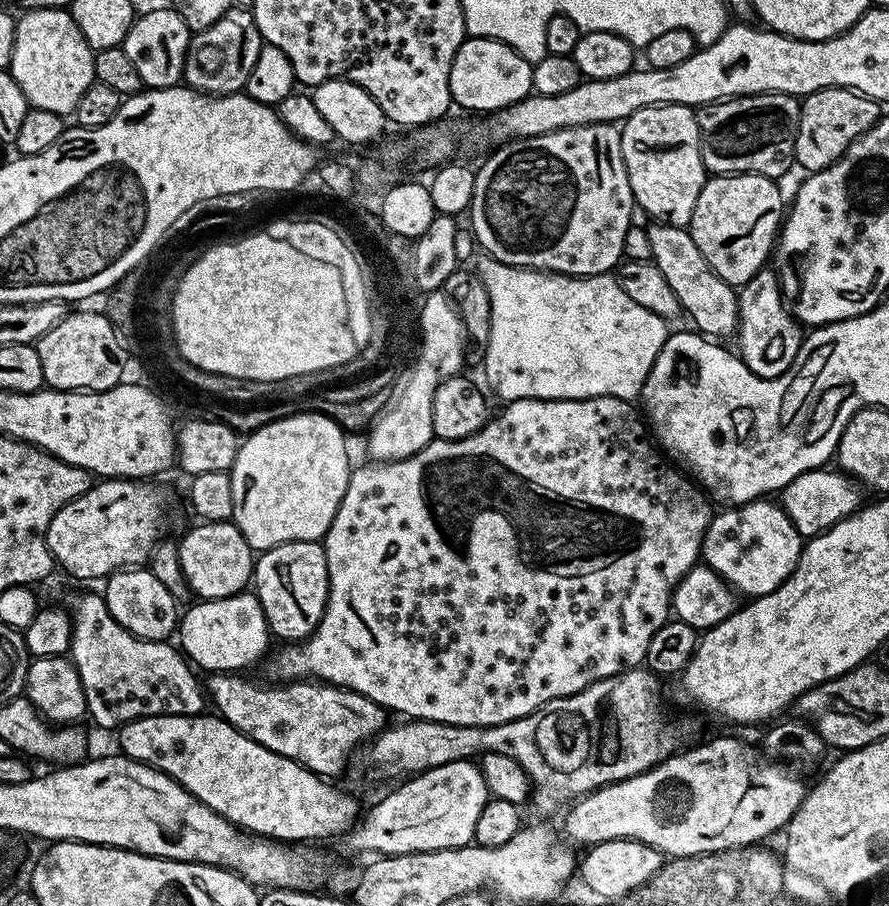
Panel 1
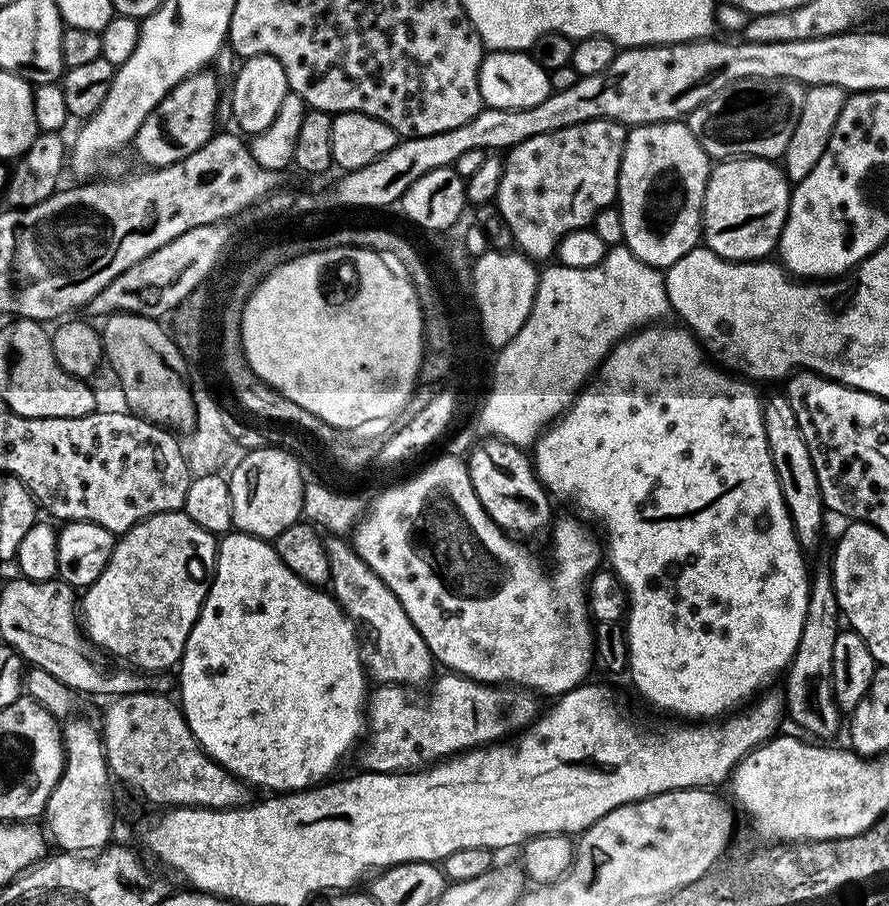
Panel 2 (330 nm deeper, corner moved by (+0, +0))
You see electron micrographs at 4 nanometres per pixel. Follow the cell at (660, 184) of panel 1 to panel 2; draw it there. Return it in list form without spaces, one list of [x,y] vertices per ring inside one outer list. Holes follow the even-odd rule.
[[[687,123],[641,124],[625,135],[616,200],[622,214],[624,244],[639,260],[646,262],[651,268],[666,270],[671,264],[678,262],[682,254],[701,243],[704,191],[709,171],[710,157],[704,153]]]

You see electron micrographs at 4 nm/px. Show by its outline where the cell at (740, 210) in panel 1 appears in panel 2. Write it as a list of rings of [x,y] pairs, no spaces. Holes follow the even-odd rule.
[[[755,158],[719,161],[709,171],[704,191],[703,243],[723,260],[771,257],[777,251],[782,226],[788,217],[789,199],[790,181],[779,163]]]

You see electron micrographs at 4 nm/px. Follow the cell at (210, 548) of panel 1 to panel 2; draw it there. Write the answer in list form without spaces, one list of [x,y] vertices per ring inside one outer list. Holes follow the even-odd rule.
[[[183,510],[179,512],[163,512],[162,514],[154,514],[150,518],[146,518],[142,522],[138,522],[128,532],[123,533],[117,539],[114,550],[110,554],[110,562],[106,562],[106,570],[102,570],[102,574],[98,574],[98,578],[89,588],[83,589],[82,595],[78,600],[78,616],[82,621],[84,635],[100,649],[101,652],[107,652],[109,656],[120,662],[127,662],[131,667],[149,674],[160,674],[164,668],[175,669],[180,663],[184,647],[186,646],[186,638],[190,638],[190,630],[194,626],[194,622],[198,618],[198,614],[202,610],[205,598],[208,597],[208,585],[212,578],[212,573],[216,566],[216,550],[218,547],[217,537],[211,532],[202,530],[202,526],[198,526],[198,522],[194,522]]]

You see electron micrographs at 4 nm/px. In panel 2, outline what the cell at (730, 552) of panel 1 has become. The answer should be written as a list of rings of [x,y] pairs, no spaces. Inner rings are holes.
[[[668,322],[653,323],[651,326],[645,326],[620,340],[612,347],[611,352],[604,357],[604,361],[600,363],[600,367],[596,369],[591,377],[590,383],[573,399],[571,406],[567,408],[564,415],[555,422],[549,424],[542,433],[539,439],[534,444],[534,471],[536,477],[540,479],[541,484],[553,497],[561,496],[564,500],[569,500],[575,511],[579,513],[585,521],[592,522],[596,519],[602,527],[608,531],[608,544],[606,540],[606,560],[610,565],[611,571],[614,573],[617,580],[624,585],[626,593],[626,633],[628,642],[628,664],[627,675],[632,675],[632,684],[653,704],[656,708],[661,708],[664,712],[673,712],[673,717],[683,718],[688,722],[712,722],[717,718],[723,718],[739,709],[741,706],[747,705],[776,675],[783,673],[792,662],[792,658],[799,648],[799,639],[802,638],[803,623],[806,617],[807,600],[809,592],[810,568],[807,564],[804,565],[806,553],[801,548],[798,538],[794,534],[794,526],[790,522],[790,514],[786,510],[786,502],[782,498],[782,490],[778,482],[778,474],[774,470],[774,462],[770,458],[770,450],[766,442],[766,430],[764,429],[764,406],[762,396],[756,393],[756,388],[747,379],[739,380],[736,374],[725,370],[723,367],[715,368],[708,361],[709,353],[706,351],[703,344],[692,335],[687,327],[679,326],[680,328],[671,328]]]

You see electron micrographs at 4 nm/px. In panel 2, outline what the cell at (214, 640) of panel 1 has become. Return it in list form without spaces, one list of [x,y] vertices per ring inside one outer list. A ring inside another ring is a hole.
[[[233,530],[219,537],[216,566],[208,585],[208,597],[205,598],[202,610],[190,630],[190,638],[186,638],[184,653],[178,665],[179,672],[178,703],[194,738],[204,747],[204,753],[211,760],[218,761],[231,776],[236,776],[253,789],[269,788],[269,793],[283,794],[302,792],[305,788],[314,788],[317,784],[325,783],[335,773],[332,771],[347,758],[348,751],[361,743],[366,732],[366,701],[370,691],[370,677],[364,671],[364,663],[360,657],[360,641],[355,624],[349,620],[348,613],[340,609],[339,602],[331,594],[323,587],[308,584],[298,578],[298,574],[294,574],[294,570],[290,570],[290,566],[282,562],[276,552],[275,543],[264,540],[261,536]]]

